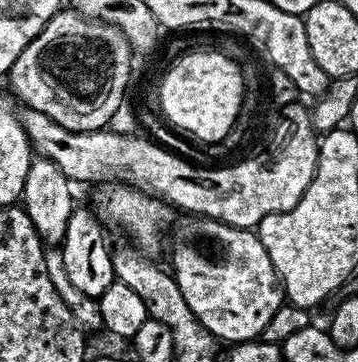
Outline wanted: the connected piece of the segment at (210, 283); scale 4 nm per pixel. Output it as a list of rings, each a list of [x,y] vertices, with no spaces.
[[[184,216],[181,219],[181,222],[179,219],[170,230],[170,273],[176,279],[182,296],[186,296],[190,312],[194,312],[194,316],[210,331],[213,338],[221,343],[235,344],[259,339],[266,324],[270,324],[270,316],[274,316],[274,312],[278,312],[282,304],[280,277],[276,275],[274,264],[262,244],[259,233],[252,228],[227,226],[225,222],[215,222],[213,218]]]

